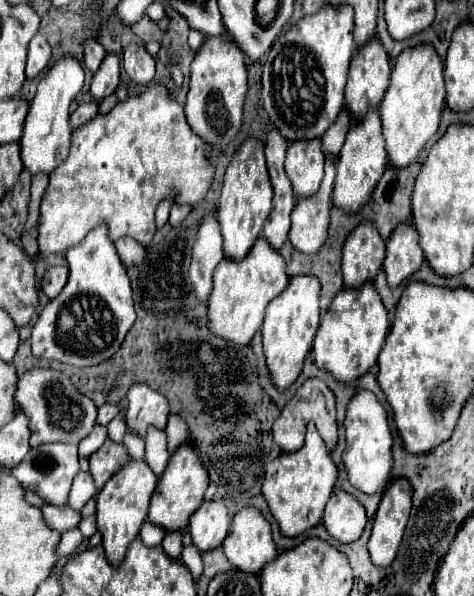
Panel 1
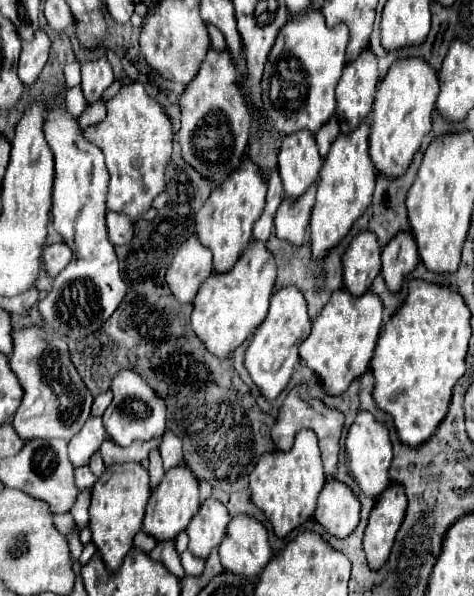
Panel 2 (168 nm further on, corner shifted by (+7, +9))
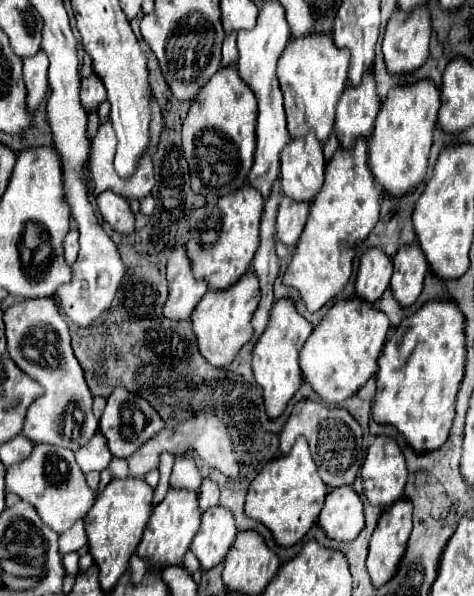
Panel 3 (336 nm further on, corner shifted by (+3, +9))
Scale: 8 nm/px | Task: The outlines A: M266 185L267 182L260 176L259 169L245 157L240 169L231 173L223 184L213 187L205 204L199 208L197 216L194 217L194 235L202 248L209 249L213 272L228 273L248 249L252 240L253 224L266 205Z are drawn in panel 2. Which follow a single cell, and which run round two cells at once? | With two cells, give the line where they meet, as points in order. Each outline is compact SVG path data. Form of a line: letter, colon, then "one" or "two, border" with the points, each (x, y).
A: one

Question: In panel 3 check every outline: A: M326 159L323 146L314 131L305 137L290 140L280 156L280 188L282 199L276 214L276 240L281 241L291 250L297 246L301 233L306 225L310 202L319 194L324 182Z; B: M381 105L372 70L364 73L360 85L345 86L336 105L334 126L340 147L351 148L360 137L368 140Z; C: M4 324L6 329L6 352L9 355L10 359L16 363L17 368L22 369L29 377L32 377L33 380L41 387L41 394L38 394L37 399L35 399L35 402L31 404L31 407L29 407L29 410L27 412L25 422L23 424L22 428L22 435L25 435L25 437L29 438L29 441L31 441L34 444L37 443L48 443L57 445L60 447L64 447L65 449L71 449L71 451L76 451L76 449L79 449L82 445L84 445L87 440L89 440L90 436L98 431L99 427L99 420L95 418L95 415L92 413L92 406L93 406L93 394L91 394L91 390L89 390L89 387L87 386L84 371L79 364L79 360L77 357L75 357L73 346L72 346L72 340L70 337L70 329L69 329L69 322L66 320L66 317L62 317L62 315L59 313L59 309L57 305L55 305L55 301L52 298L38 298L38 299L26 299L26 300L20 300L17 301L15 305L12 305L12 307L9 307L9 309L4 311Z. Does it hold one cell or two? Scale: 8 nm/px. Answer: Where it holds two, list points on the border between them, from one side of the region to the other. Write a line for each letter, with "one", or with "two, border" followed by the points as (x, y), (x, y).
A: two, border (283, 195), (293, 200), (307, 200), (309, 202)
B: one
C: one

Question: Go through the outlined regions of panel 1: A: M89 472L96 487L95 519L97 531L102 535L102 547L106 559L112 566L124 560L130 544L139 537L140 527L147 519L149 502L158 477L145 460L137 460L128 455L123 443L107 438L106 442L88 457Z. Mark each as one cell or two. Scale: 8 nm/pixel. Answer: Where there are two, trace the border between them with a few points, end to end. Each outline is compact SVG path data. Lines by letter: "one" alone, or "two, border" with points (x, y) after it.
A: two, border (130, 456), (105, 482), (98, 493)

